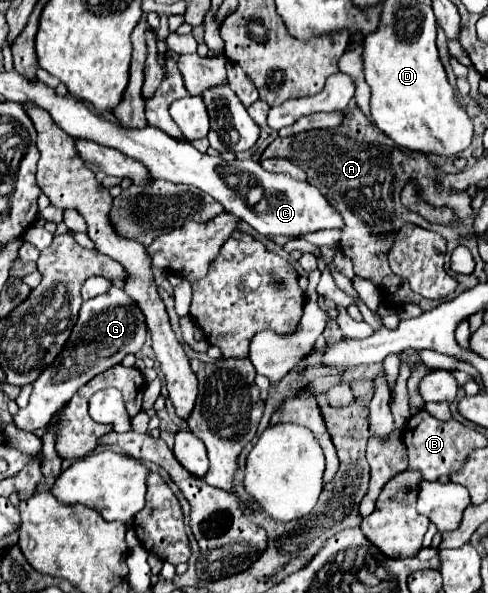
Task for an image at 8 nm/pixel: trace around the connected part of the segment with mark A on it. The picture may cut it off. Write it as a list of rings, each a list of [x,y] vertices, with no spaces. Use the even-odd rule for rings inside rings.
[[[356,107],[348,111],[348,123],[342,123],[342,127],[304,131],[292,137],[276,137],[266,147],[260,161],[272,157],[284,157],[300,165],[306,171],[308,181],[314,183],[326,195],[326,199],[330,199],[330,203],[338,207],[338,211],[342,211],[346,227],[342,229],[340,249],[352,259],[354,273],[358,277],[370,279],[384,293],[388,305],[398,307],[402,303],[414,301],[422,305],[424,311],[430,311],[440,301],[422,299],[422,295],[414,293],[402,277],[390,271],[386,259],[390,239],[394,237],[394,231],[398,231],[402,223],[410,221],[420,227],[430,227],[430,221],[422,219],[416,213],[410,213],[408,209],[402,209],[400,189],[410,177],[414,177],[420,183],[422,191],[424,189],[428,191],[430,205],[454,207],[456,215],[466,223],[470,223],[470,197],[468,191],[444,191],[438,181],[442,171],[430,163],[428,155],[410,149],[406,149],[406,155],[392,155],[394,149],[398,149],[396,143],[390,141],[386,135],[382,135],[382,131],[378,131],[378,127],[374,127],[374,123],[370,123],[364,117],[364,113]]]

